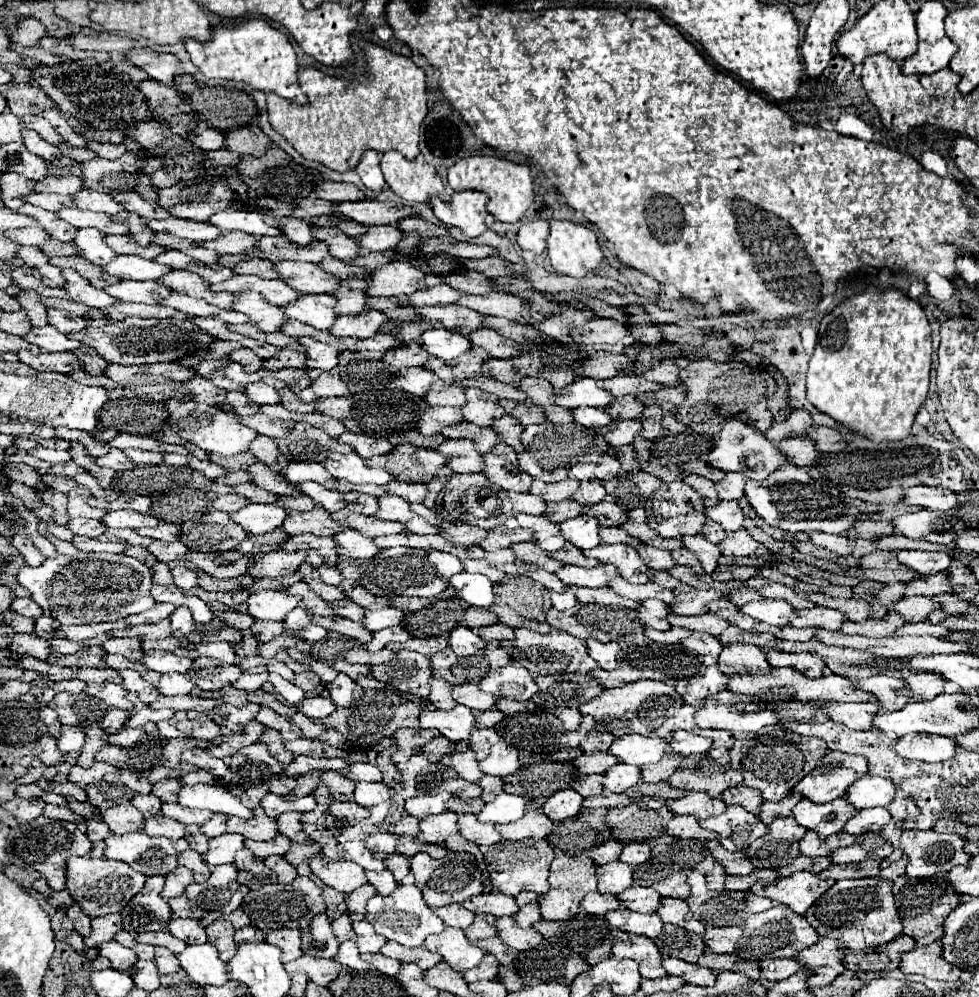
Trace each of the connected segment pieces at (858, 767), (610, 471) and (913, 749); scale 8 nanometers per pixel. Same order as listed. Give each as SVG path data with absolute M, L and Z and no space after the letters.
M828 752L820 764L792 788L792 792L814 804L826 804L840 798L854 780L866 774L866 770L868 762L862 756Z
M536 424L536 426L528 426L524 428L520 442L524 444L524 452L518 454L520 460L520 468L524 472L528 472L532 478L544 480L544 482L556 482L556 480L564 480L568 478L568 466L576 464L576 462L592 462L596 464L596 478L598 480L612 480L618 470L620 464L616 458L612 458L610 454L606 454L608 444L604 440L600 440L602 436L598 434L598 430L588 430L580 424L562 424L562 426L554 426L554 424Z
M906 734L898 738L892 750L904 758L926 760L926 762L944 762L954 756L958 750L956 742L948 736L938 734Z

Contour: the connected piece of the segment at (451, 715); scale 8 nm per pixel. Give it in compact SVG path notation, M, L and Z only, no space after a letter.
M456 704L450 710L422 710L418 716L420 728L436 728L450 742L466 742L474 730L474 714L470 708Z

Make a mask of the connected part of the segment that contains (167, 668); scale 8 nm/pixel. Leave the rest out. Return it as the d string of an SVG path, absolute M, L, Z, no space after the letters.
M156 650L144 652L140 662L148 670L154 670L154 672L160 672L160 674L166 674L166 672L182 672L184 674L184 672L188 672L192 668L190 658L178 658L172 652L156 652Z

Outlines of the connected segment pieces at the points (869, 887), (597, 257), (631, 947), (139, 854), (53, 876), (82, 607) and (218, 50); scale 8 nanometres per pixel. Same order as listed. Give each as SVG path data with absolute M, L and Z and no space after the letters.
M858 878L858 880L838 880L808 912L804 912L808 924L824 936L832 940L840 940L844 950L864 952L876 946L888 944L896 936L902 934L902 920L898 908L894 904L892 882L882 878Z
M550 220L548 258L554 272L584 278L600 266L604 254L596 242L596 234L586 226Z
M630 936L624 942L616 942L612 946L612 956L630 958L640 964L642 978L664 978L666 972L662 968L662 954L650 938L644 936Z
M130 832L124 836L116 836L110 834L108 838L104 838L104 856L110 860L122 860L126 862L130 868L142 872L144 876L166 876L168 872L172 872L178 862L176 862L176 850L172 846L172 842L168 838L152 838L146 836L144 832Z
M44 816L16 826L14 830L8 832L6 840L8 840L6 854L8 854L10 862L20 866L20 868L32 868L32 870L40 872L46 878L46 882L52 890L64 890L66 858L88 854L90 848L92 848L90 840L86 838L84 832L78 830L76 824L62 822L62 820L52 820L52 818L44 818Z
M78 552L76 556L46 558L38 568L20 568L16 574L16 582L24 586L30 592L30 598L60 624L94 624L122 620L156 604L150 598L152 572L144 562L126 554Z
M250 18L228 28L218 28L214 30L212 40L206 44L186 40L186 50L194 66L198 66L206 78L246 82L254 90L274 92L280 98L292 100L296 104L306 104L308 100L298 86L298 64L290 40L262 18Z

